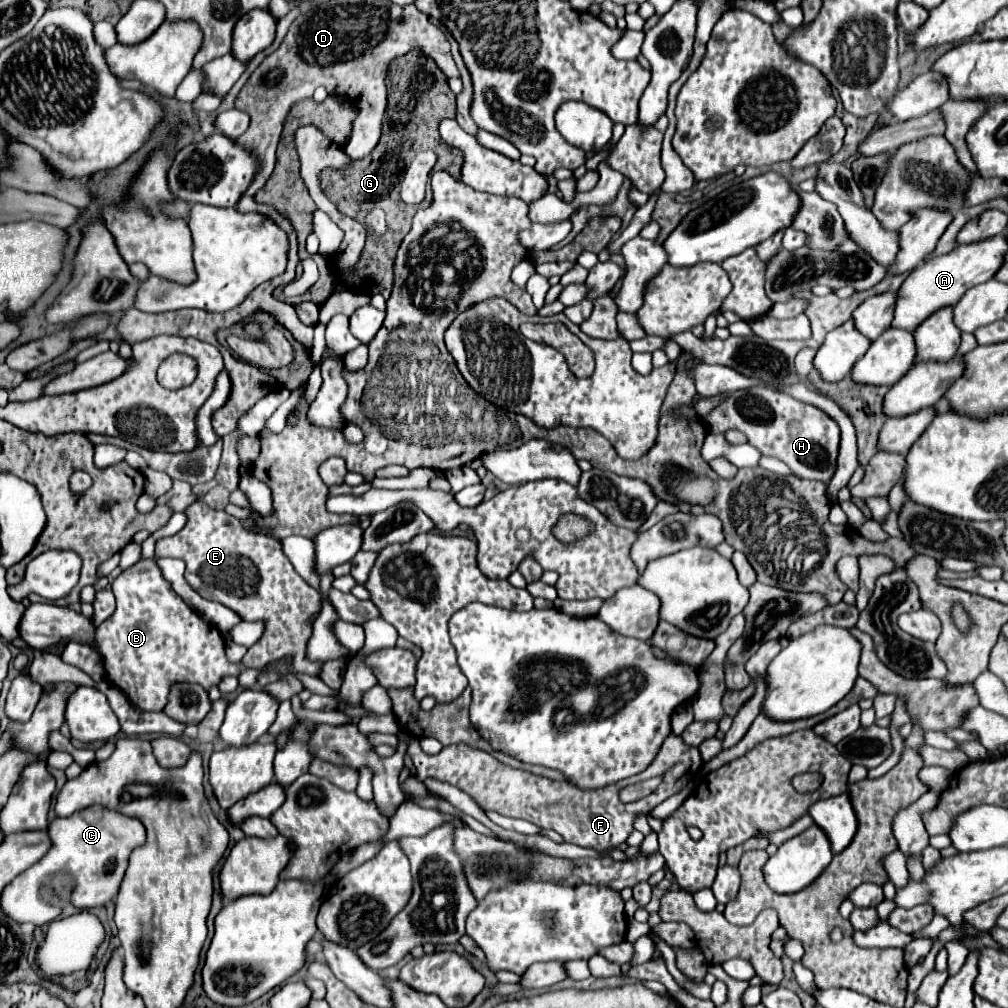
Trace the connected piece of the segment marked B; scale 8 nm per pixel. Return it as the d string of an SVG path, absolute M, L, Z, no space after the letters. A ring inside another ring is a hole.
M140 559L136 565L126 569L114 583L112 591L116 595L116 611L104 623L96 627L96 651L104 661L106 679L120 687L132 705L140 707L142 711L162 711L168 695L168 687L176 681L200 683L204 689L218 685L224 675L238 675L240 665L234 665L224 655L224 639L216 631L216 627L204 623L196 611L192 611L180 595L172 591L172 585L164 579L156 559Z

